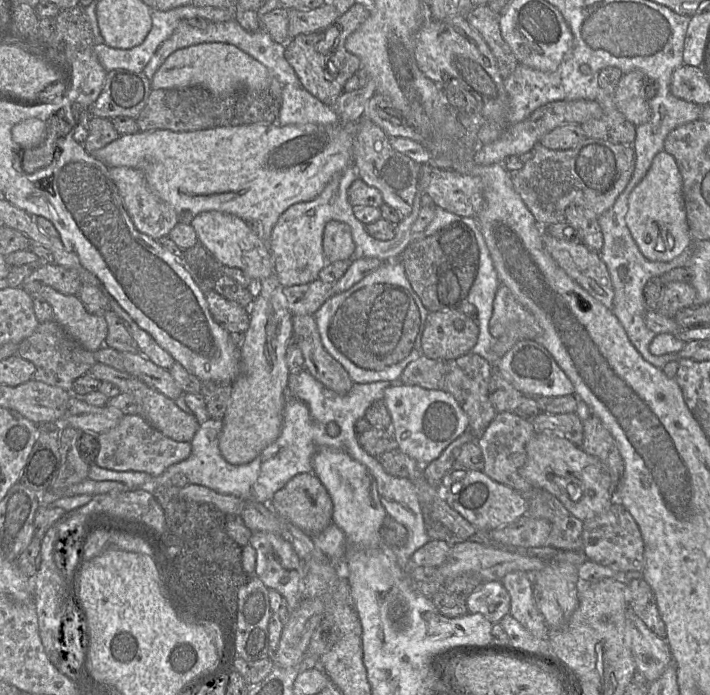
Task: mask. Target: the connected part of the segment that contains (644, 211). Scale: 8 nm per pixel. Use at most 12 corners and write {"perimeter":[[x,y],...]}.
{"perimeter":[[659,152],[628,199],[643,256],[669,262],[691,247],[682,177]]}

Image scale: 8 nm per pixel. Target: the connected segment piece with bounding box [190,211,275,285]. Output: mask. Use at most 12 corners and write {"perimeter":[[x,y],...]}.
{"perimeter":[[205,211],[190,224],[223,266],[255,285],[275,270],[271,251],[240,217]]}

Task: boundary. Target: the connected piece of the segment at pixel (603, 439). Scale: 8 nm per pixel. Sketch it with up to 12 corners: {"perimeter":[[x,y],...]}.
{"perimeter":[[593,414],[581,448],[602,462],[616,488],[624,472],[614,437]]}

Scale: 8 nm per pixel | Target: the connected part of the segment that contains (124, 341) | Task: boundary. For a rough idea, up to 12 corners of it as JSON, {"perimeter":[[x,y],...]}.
{"perimeter":[[84,303],[90,313],[104,316],[108,332],[105,345],[134,352],[136,342],[121,318],[111,309],[102,311]]}

